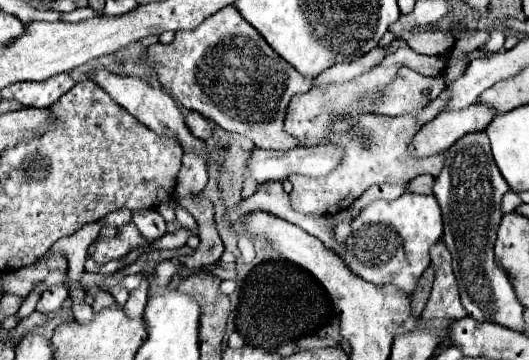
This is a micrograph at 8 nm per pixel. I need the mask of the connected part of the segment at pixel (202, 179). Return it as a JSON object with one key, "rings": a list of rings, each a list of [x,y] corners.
{"rings":[[[184,153],[182,169],[178,173],[176,195],[178,197],[194,197],[204,191],[206,183],[208,183],[206,161],[202,157],[196,157],[194,153]]]}

